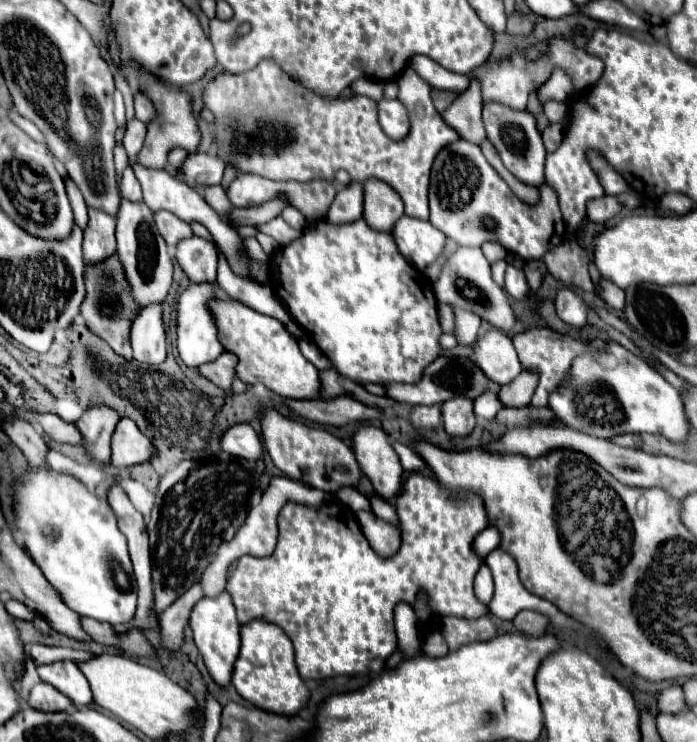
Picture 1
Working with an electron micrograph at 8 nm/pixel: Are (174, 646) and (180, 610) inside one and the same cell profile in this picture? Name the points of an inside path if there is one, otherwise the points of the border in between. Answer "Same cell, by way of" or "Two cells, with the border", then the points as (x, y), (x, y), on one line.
Same cell, by way of (174, 628)

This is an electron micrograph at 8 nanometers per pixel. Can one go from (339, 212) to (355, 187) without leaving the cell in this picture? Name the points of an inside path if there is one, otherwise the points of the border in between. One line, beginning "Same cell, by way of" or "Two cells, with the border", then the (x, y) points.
Same cell, by way of (346, 216)

